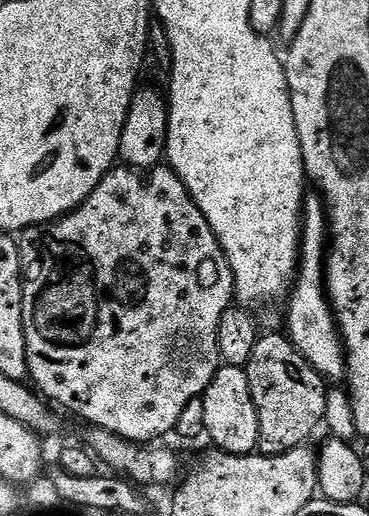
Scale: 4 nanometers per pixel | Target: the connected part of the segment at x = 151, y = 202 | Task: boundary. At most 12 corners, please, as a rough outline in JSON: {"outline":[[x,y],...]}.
{"outline":[[169,166],[23,228],[29,379],[135,444],[220,367],[234,275]]}

